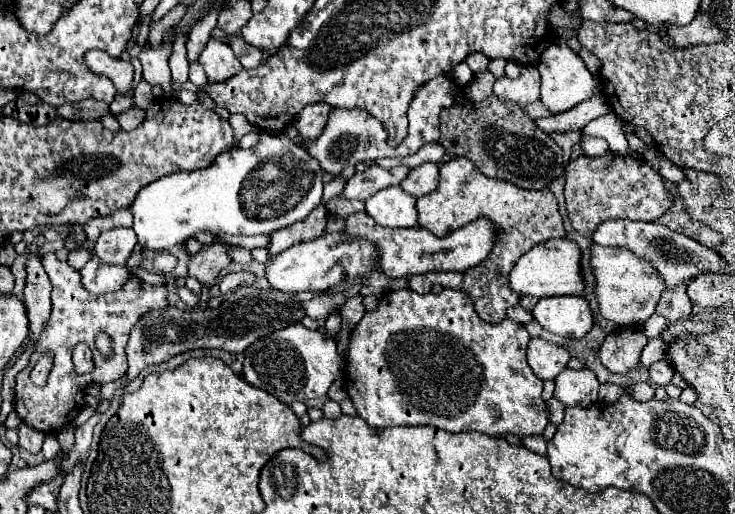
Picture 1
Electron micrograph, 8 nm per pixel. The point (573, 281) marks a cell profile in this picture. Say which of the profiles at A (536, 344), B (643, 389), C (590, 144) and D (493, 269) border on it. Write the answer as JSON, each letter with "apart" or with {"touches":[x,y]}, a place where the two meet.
{"A":"apart","B":"apart","C":"apart","D":{"touches":[521,256]}}

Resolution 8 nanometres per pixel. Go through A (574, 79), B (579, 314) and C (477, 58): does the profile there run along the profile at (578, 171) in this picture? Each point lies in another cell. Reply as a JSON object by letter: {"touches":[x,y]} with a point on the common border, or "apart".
{"A":"apart","B":"apart","C":"apart"}

